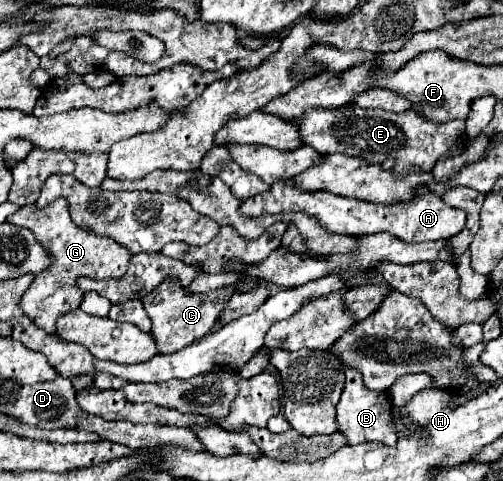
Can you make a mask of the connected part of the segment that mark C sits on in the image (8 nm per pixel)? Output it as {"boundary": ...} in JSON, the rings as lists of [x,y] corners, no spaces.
{"boundary":[[[166,279],[160,287],[156,287],[146,299],[142,299],[148,317],[152,319],[152,335],[156,339],[160,353],[176,353],[186,345],[202,339],[206,333],[212,331],[214,323],[218,321],[218,313],[222,311],[228,295],[232,295],[232,287],[222,287],[208,295],[188,295],[174,279]]]}

